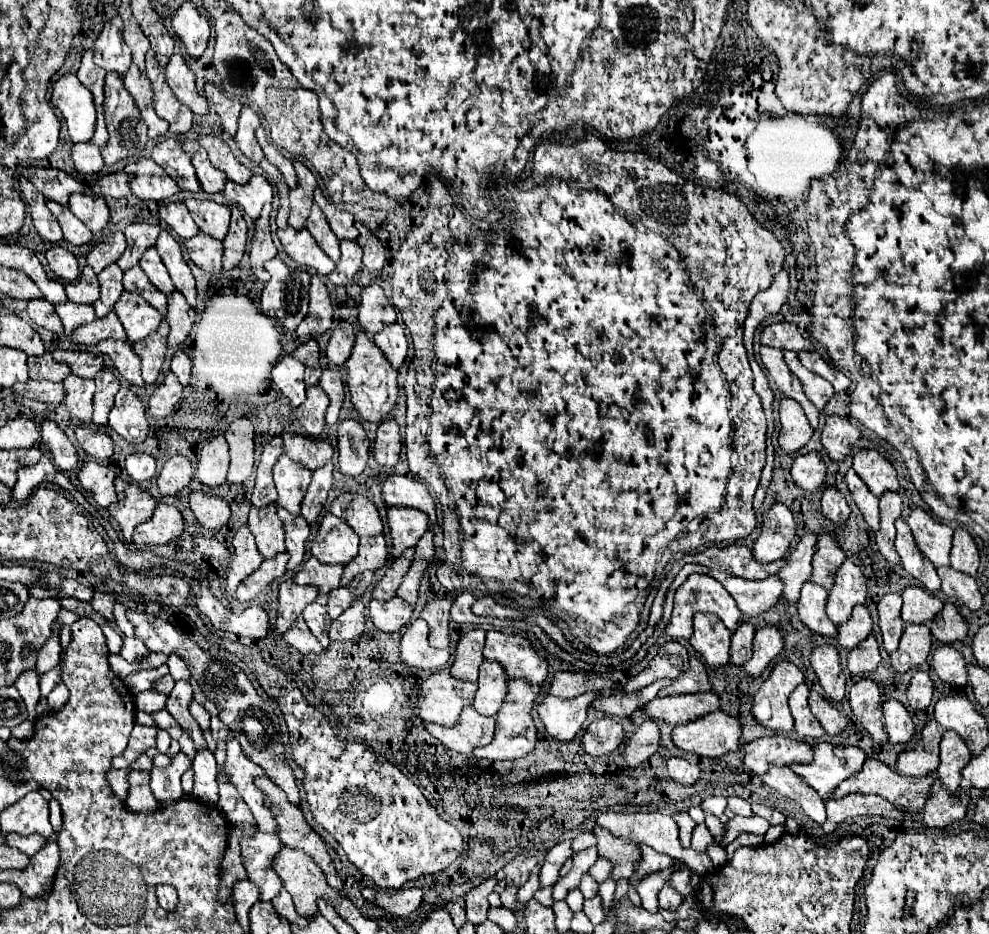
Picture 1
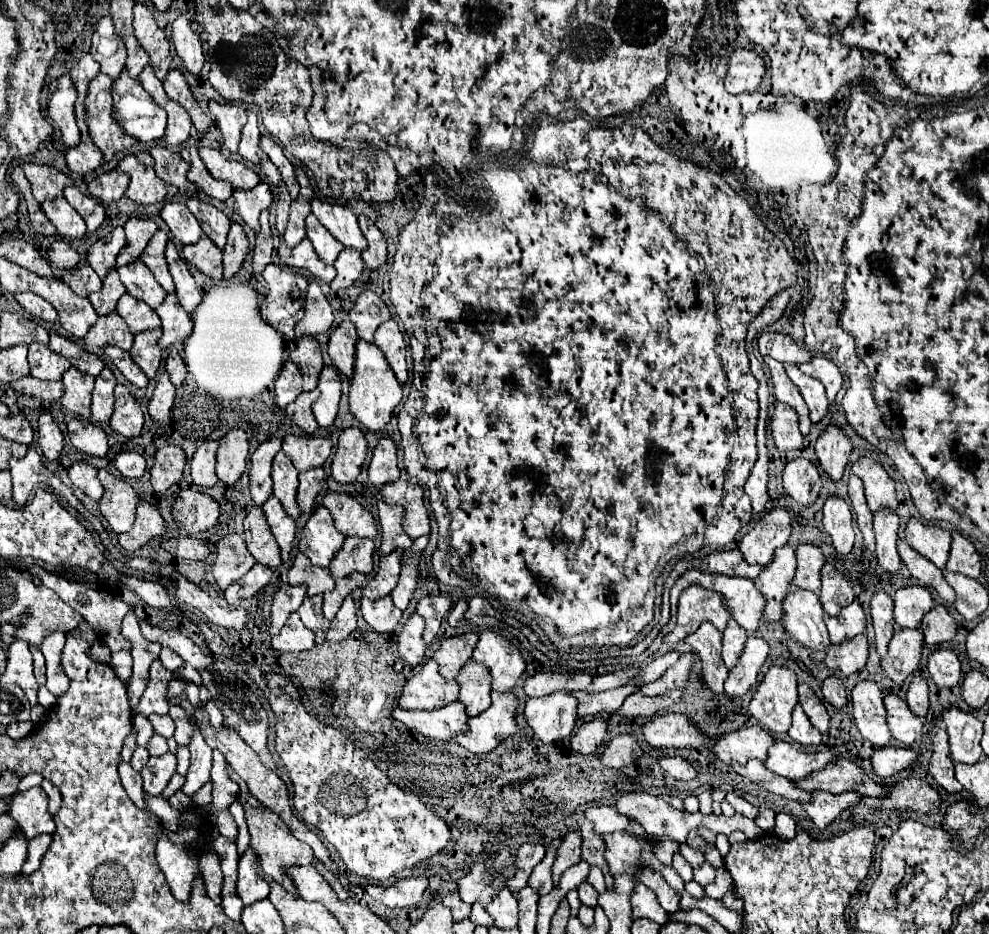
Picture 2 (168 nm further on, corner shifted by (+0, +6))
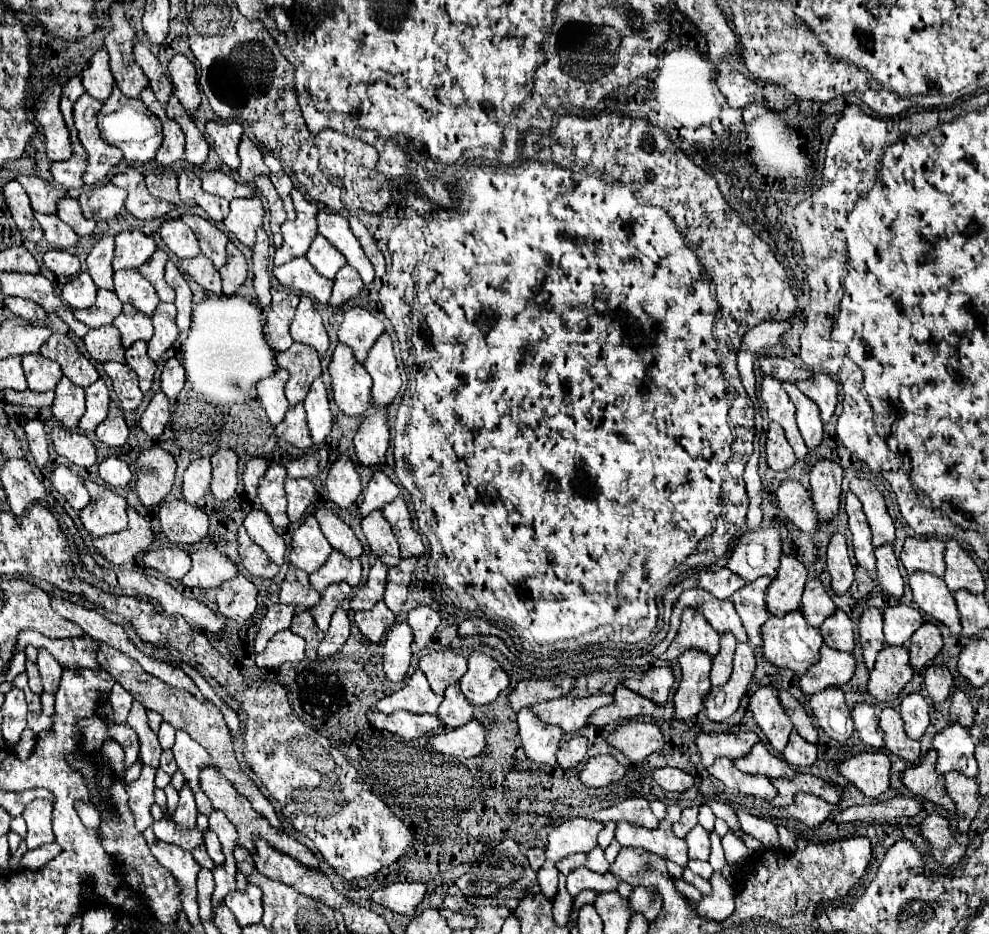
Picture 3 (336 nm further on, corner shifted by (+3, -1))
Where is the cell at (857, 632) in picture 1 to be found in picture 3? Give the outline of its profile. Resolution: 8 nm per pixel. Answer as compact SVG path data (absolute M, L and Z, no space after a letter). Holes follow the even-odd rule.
M835 610L819 628L823 642L829 648L843 650L843 652L853 652L855 640L853 640L853 622L843 610Z

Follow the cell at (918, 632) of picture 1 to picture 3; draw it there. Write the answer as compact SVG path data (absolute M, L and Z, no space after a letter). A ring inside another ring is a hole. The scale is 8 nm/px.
M885 646L869 674L867 692L877 702L891 702L899 696L903 686L911 680L913 670L909 666L909 654L905 646Z

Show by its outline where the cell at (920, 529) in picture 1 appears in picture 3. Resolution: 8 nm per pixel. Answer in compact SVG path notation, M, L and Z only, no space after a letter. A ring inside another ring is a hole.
M907 538L901 562L909 574L913 572L931 572L935 576L943 576L945 572L945 542L943 540L923 540L923 538Z

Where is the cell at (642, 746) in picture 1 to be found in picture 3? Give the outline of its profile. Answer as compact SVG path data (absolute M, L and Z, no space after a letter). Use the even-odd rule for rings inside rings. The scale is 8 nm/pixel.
M595 756L589 758L585 768L579 774L579 780L589 788L601 788L609 786L625 776L625 768L613 758L613 756Z

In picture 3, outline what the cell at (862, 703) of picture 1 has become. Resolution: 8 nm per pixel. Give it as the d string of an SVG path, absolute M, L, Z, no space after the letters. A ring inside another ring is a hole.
M857 704L853 710L853 722L855 722L855 730L859 732L861 740L865 744L869 744L871 748L881 748L883 746L883 732L879 730L879 718L873 710L873 706L869 704Z

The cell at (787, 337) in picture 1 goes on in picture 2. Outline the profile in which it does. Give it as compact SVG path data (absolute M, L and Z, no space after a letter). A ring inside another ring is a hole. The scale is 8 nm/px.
M766 331L758 339L758 349L762 355L770 355L782 363L806 363L810 361L812 353L804 347L800 347L790 335Z

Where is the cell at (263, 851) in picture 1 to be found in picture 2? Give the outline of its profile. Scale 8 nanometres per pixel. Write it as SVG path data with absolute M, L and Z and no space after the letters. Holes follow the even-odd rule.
M248 845L248 849L240 857L236 893L238 893L238 897L242 897L242 903L244 905L252 905L254 901L266 899L268 893L270 893L268 881L260 875L258 855L254 853L252 845Z

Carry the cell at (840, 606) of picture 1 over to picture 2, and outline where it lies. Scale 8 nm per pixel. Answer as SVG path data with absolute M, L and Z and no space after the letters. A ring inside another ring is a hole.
M832 563L822 567L822 591L820 603L828 615L838 615L846 603L854 601L854 591L844 573L840 573Z

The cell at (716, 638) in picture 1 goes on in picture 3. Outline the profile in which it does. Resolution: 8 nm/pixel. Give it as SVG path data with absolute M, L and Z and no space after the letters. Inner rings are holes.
M689 650L679 658L681 680L673 696L673 718L689 720L703 710L703 694L711 688L709 670L711 658L707 654L699 654L697 650Z

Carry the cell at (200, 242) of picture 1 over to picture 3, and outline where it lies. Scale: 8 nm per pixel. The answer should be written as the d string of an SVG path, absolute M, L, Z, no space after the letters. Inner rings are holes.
M203 254L195 256L195 258L187 258L181 260L179 270L187 276L191 276L201 288L213 292L213 294L221 294L221 276L219 272L211 266L209 258L203 258Z

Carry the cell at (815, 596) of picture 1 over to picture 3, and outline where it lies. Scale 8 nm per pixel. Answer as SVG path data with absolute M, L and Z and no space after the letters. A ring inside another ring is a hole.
M799 610L783 616L783 618L767 618L767 622L763 624L761 630L761 638L763 638L763 648L761 654L775 664L777 668L789 668L797 674L805 674L807 666L811 666L811 662L819 660L819 648L823 644L823 638L819 638L819 630L809 626L807 620L799 614Z

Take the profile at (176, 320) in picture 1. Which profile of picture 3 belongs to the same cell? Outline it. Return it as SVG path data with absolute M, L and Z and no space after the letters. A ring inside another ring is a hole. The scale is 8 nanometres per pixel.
M161 302L155 310L155 314L151 316L153 326L155 326L155 334L153 338L147 342L147 354L151 356L151 360L159 360L163 358L163 354L173 346L175 338L179 336L179 328L175 326L175 306L173 304L165 304Z

